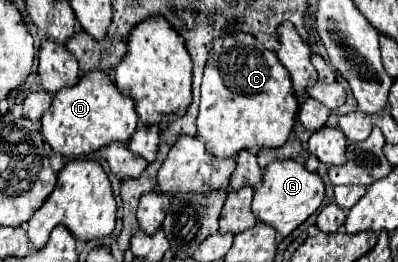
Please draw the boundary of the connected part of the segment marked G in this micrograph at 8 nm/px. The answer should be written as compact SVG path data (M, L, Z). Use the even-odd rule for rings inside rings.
M276 159L264 169L262 185L254 191L252 209L256 219L272 225L280 235L292 233L300 223L304 223L324 201L324 181L320 173L308 171L296 159Z

